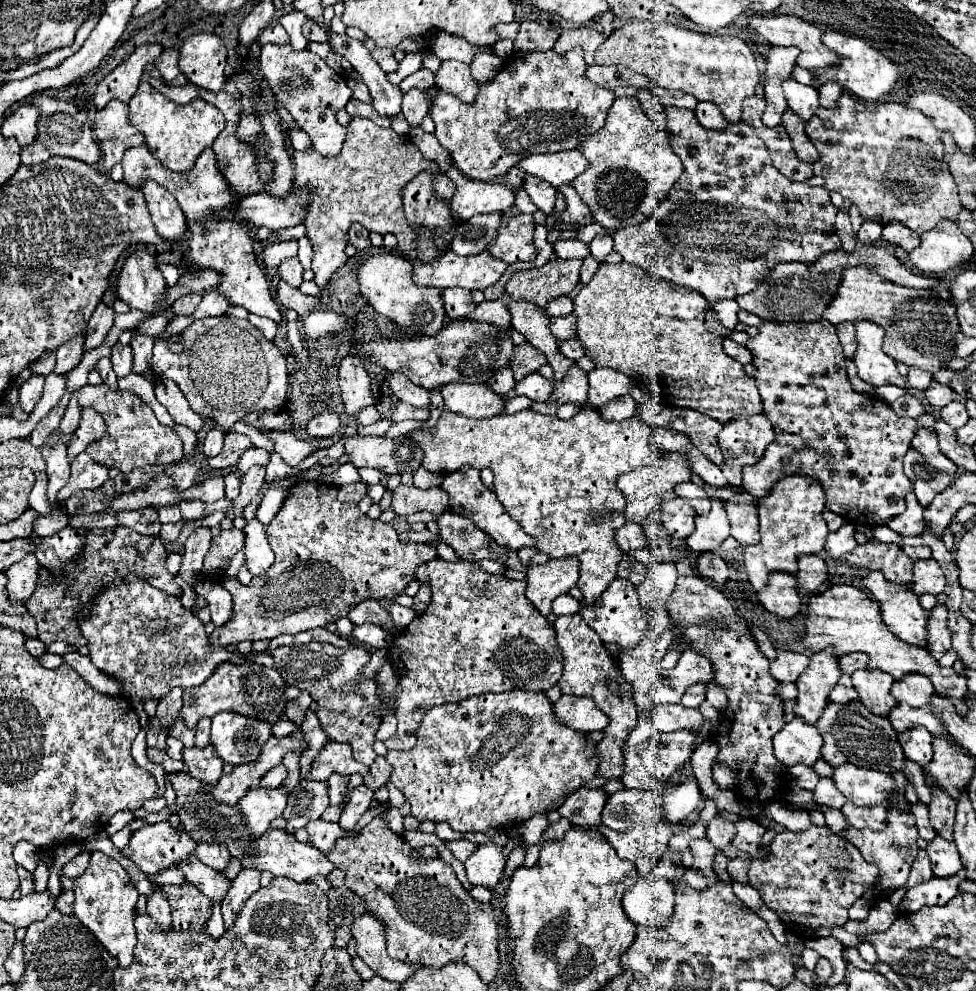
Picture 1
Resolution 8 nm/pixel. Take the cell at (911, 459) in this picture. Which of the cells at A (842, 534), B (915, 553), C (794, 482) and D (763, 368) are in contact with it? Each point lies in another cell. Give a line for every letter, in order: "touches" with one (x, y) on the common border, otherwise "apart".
A: apart
B: apart
C: apart
D: touches (905, 473)

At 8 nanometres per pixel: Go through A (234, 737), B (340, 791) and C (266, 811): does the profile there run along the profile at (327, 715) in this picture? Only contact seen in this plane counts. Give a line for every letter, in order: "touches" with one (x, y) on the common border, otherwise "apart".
A: apart
B: apart
C: apart

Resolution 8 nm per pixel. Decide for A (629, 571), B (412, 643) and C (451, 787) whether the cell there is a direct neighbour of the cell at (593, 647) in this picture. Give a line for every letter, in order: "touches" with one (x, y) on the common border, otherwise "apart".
A: apart
B: touches (561, 653)
C: touches (595, 759)

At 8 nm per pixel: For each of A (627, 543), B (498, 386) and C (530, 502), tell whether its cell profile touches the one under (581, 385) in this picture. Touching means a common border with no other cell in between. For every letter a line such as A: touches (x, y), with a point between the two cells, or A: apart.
A: apart
B: apart
C: touches (542, 413)

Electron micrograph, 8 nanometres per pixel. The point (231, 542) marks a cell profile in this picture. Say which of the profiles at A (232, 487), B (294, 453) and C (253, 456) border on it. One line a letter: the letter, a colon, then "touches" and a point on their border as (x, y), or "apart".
A: apart
B: apart
C: apart

